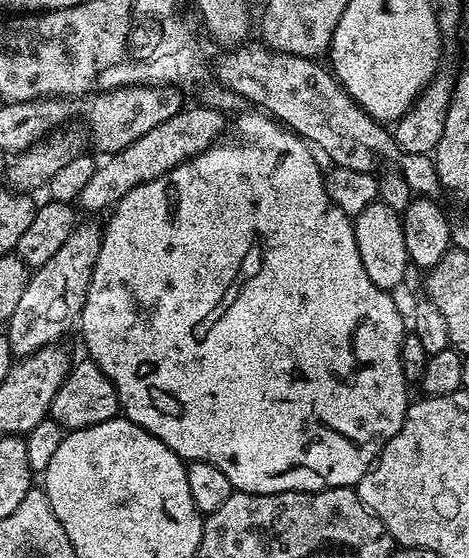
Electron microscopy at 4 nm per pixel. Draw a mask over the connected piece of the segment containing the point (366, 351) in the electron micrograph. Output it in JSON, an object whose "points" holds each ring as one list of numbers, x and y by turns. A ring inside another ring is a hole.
{"points":[[250,109,238,116,240,116,238,124,234,127,235,133,238,134,238,140,235,143,219,142,217,145,210,146,198,156,193,156,182,164,176,165,166,175,136,185,126,196,113,204,112,210,109,212,109,215,111,214,110,220,104,223,100,257,96,257,96,265,92,269,92,281,88,285,88,293,80,316,82,339,86,342,87,353,90,354,87,356,89,362,95,363,106,374,108,381,112,381,118,394,121,414,125,418,140,425,160,441,164,441,164,445,168,445,168,449,172,449,184,461,199,459,216,465,216,469,222,470,224,477,228,477,228,481,234,486,235,491,247,491,253,495,279,495,282,491,326,491,330,487,354,487,374,466,379,453,385,449,387,441,396,437,406,416,408,380,402,372,402,340,404,338,402,315,398,312,397,305,394,304,394,295,389,291,377,288,372,283,372,278,368,277,368,273,365,272,365,267,360,259,360,250,357,248,351,216,344,214,336,206,334,200,328,197,326,176,323,168,318,168,318,163,314,160,315,152,310,144,261,110]]}

